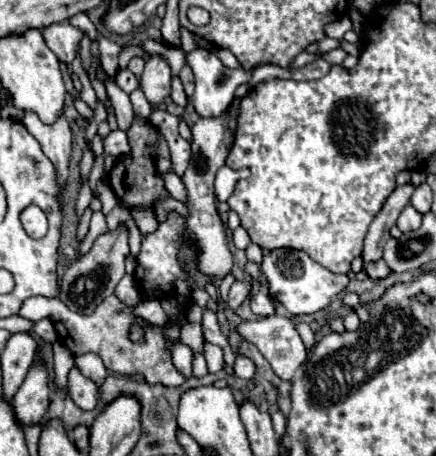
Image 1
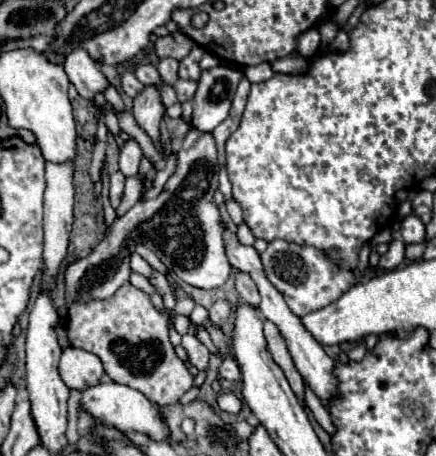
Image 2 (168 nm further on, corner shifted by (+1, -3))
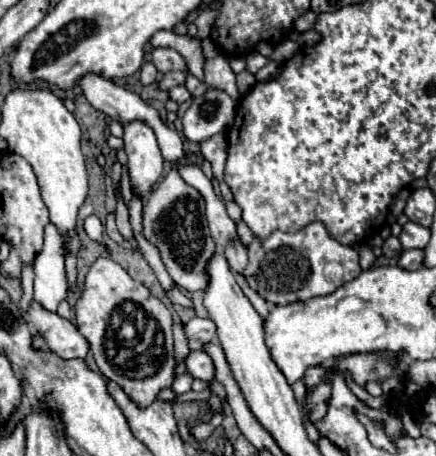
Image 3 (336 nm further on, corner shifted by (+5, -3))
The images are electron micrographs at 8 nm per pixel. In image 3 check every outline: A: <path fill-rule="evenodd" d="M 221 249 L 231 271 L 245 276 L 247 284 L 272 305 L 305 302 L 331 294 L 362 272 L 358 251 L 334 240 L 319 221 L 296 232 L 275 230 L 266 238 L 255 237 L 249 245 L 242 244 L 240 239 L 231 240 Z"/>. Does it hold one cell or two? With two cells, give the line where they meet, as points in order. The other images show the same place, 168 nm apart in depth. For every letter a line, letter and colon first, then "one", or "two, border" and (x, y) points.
A: two, border (246, 245), (247, 263), (242, 274)

